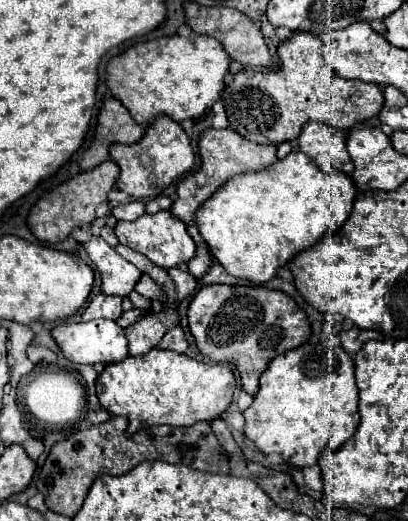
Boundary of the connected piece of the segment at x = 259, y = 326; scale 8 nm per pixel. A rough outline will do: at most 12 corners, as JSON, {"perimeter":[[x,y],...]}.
{"perimeter":[[205,285],[187,317],[199,351],[249,395],[311,335],[263,285]]}

